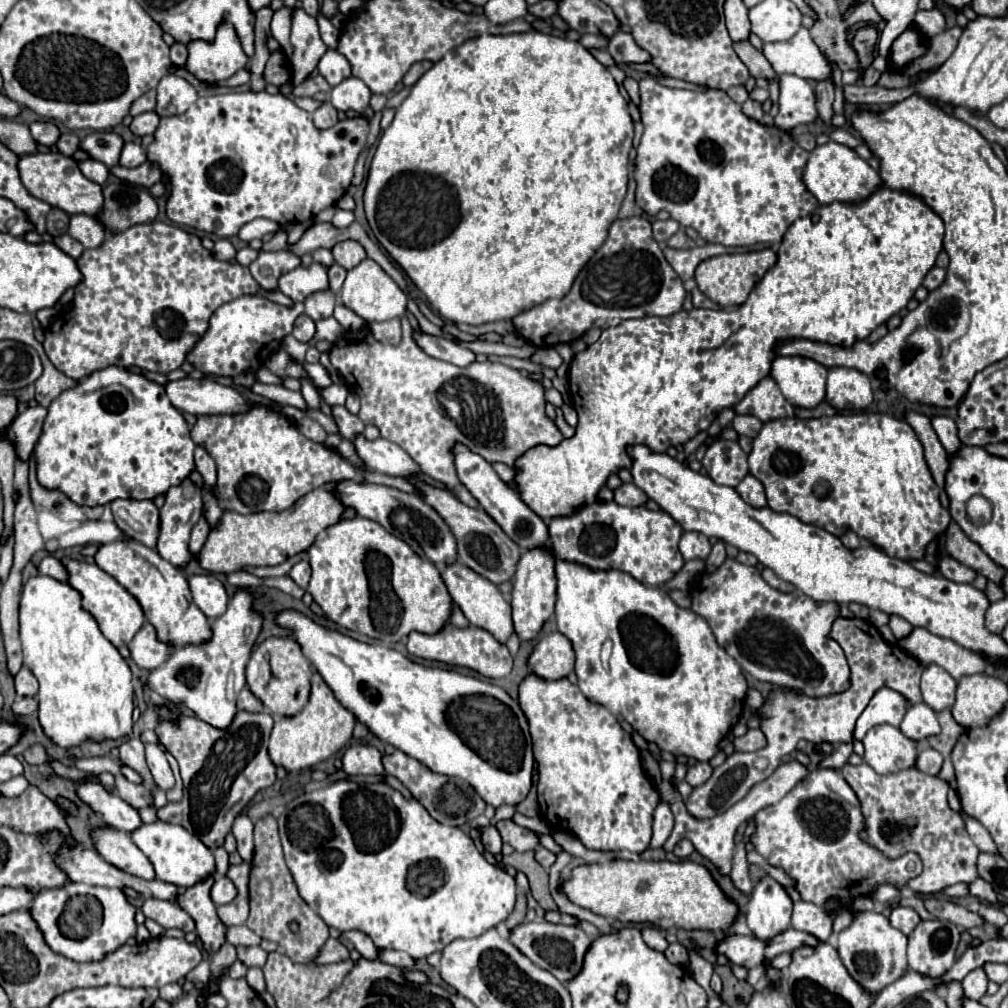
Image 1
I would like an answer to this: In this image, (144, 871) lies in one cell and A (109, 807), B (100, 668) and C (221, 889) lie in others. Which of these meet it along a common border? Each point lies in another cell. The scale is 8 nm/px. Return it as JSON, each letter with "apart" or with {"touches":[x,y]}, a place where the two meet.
{"A":{"touches":[117,828]},"B":"apart","C":"apart"}

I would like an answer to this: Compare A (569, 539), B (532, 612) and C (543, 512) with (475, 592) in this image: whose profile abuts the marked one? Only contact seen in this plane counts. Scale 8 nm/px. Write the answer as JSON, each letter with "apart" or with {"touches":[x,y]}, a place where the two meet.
{"A":"apart","B":{"touches":[511,615]},"C":"apart"}

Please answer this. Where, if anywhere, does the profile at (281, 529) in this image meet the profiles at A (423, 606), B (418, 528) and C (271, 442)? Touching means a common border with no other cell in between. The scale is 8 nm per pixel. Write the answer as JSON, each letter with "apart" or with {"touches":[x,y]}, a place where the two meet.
{"A":{"touches":[314,540]},"B":{"touches":[337,497]},"C":{"touches":[286,508]}}

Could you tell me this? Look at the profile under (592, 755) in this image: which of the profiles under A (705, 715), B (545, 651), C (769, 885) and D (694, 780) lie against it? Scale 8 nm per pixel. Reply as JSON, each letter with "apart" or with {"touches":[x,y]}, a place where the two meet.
{"A":{"touches":[602,706]},"B":{"touches":[544,678]},"C":"apart","D":"apart"}

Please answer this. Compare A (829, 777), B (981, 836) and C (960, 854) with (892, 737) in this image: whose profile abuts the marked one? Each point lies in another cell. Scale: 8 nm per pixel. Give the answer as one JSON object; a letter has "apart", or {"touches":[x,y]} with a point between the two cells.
{"A":"apart","B":"apart","C":{"touches":[885,774]}}

